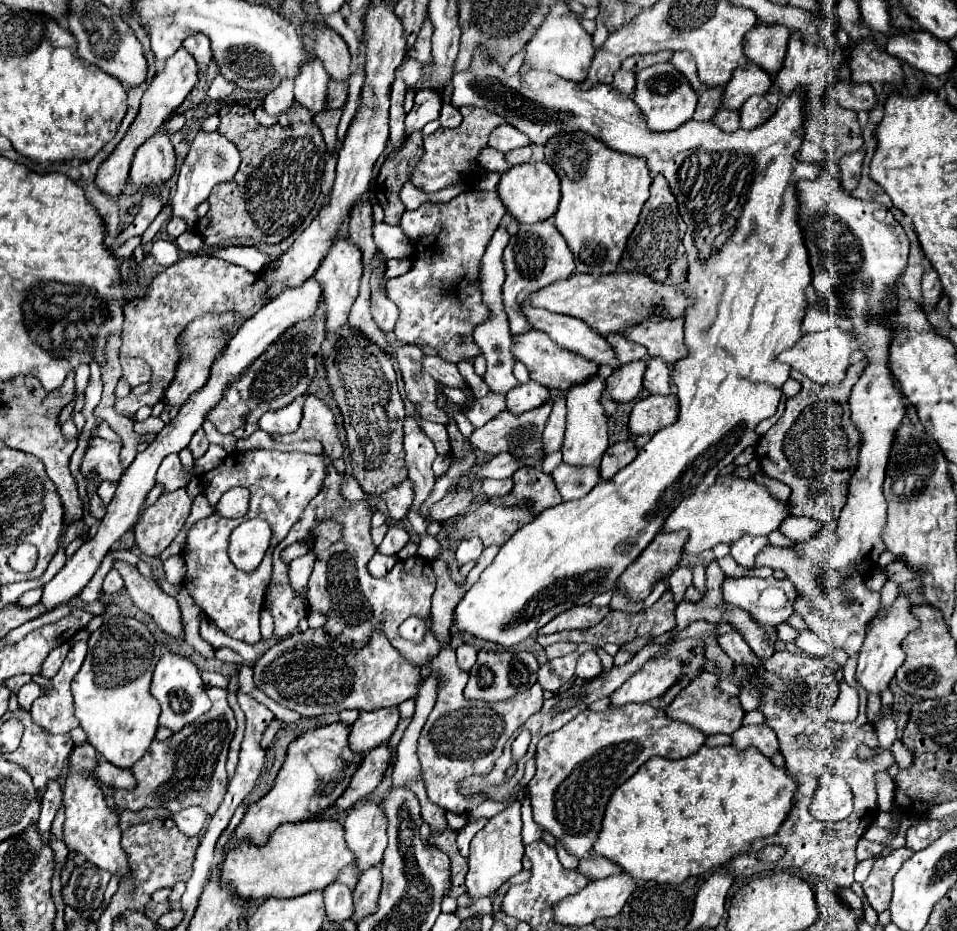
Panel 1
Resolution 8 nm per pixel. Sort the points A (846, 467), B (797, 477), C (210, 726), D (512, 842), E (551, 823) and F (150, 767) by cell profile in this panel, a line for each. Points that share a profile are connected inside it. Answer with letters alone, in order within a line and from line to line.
A B
C F
D
E

